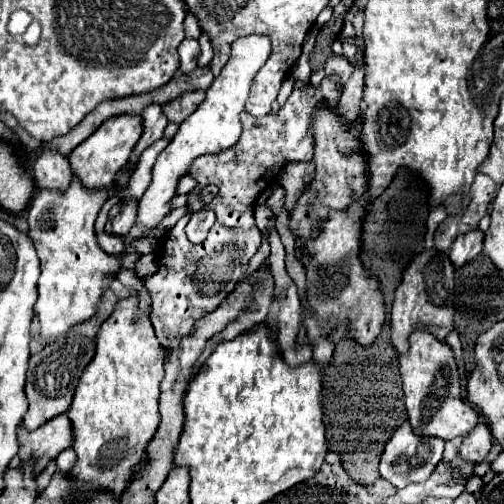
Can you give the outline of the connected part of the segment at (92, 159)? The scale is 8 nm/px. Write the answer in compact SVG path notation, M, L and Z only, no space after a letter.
M121 115L121 117L113 117L111 121L105 121L105 125L101 125L89 139L77 145L77 149L73 149L73 153L69 155L71 171L83 183L85 189L107 189L109 185L113 185L115 175L129 161L129 155L133 151L133 145L141 137L141 131L143 131L141 117Z

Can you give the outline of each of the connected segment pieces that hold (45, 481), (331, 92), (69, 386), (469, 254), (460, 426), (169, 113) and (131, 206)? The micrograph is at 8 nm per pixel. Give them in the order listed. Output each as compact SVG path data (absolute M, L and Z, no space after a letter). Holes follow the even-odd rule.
M51 461L41 473L39 473L39 477L37 477L37 483L39 483L39 493L43 493L45 491L45 487L49 485L49 481L51 481L51 477L53 477L53 473L57 471L57 467L55 467L55 463Z
M325 77L321 81L319 87L313 85L305 85L301 89L293 89L291 97L287 99L287 103L279 109L277 117L265 115L265 117L253 117L247 111L241 113L241 125L243 125L243 133L237 141L237 145L217 153L217 155L205 155L205 157L197 157L197 161L193 163L193 169L189 169L189 175L195 177L197 185L193 191L187 193L187 207L189 211L177 221L177 225L169 231L169 237L163 239L161 243L161 255L157 259L157 273L151 277L145 277L143 283L151 295L151 323L155 327L157 339L161 343L163 349L173 351L177 349L177 345L181 343L181 339L185 335L189 335L189 331L193 329L195 321L201 319L203 315L207 315L209 311L213 311L215 307L221 305L221 301L225 299L225 295L229 291L235 289L237 281L245 275L251 257L257 253L259 245L261 245L261 235L259 229L255 227L255 219L253 219L253 207L257 201L257 195L267 187L267 183L271 183L273 179L277 179L277 175L281 173L281 169L289 163L289 161L309 161L313 157L313 137L311 137L311 129L309 129L309 121L311 121L311 113L315 109L315 105L321 99L327 99L331 105L335 105L339 101L339 83L337 77ZM199 181L211 181L213 185L219 187L217 197L209 203L203 205L197 199L199 193ZM199 209L211 209L217 215L215 225L211 227L207 239L199 245L191 243L185 235L185 225L189 221L189 215L199 211Z
M69 333L67 337L61 337L53 341L51 345L45 345L39 353L31 355L29 359L29 369L27 369L27 383L25 383L25 395L29 401L29 411L21 421L21 427L33 431L39 429L45 421L67 413L77 381L85 369L85 365L93 359L95 355L95 343L89 337L83 337L79 333Z
M473 229L473 231L457 237L457 241L453 241L453 249L449 251L449 259L453 261L455 267L461 267L463 263L471 261L481 251L483 251L483 231Z
M415 329L409 337L409 351L401 353L397 357L397 363L399 363L399 373L401 373L403 391L405 391L405 407L409 413L411 427L417 435L441 437L441 439L449 441L449 439L455 439L459 435L469 433L479 423L479 411L473 407L471 401L461 397L461 375L459 375L459 367L455 361L455 351L445 341L431 337L429 331Z
M195 91L195 93L185 93L169 103L163 105L163 113L169 119L169 123L183 123L195 109L197 105L205 99L205 91Z
M123 197L125 209L111 221L115 235L125 235L133 227L133 221L137 219L137 201L133 197Z

